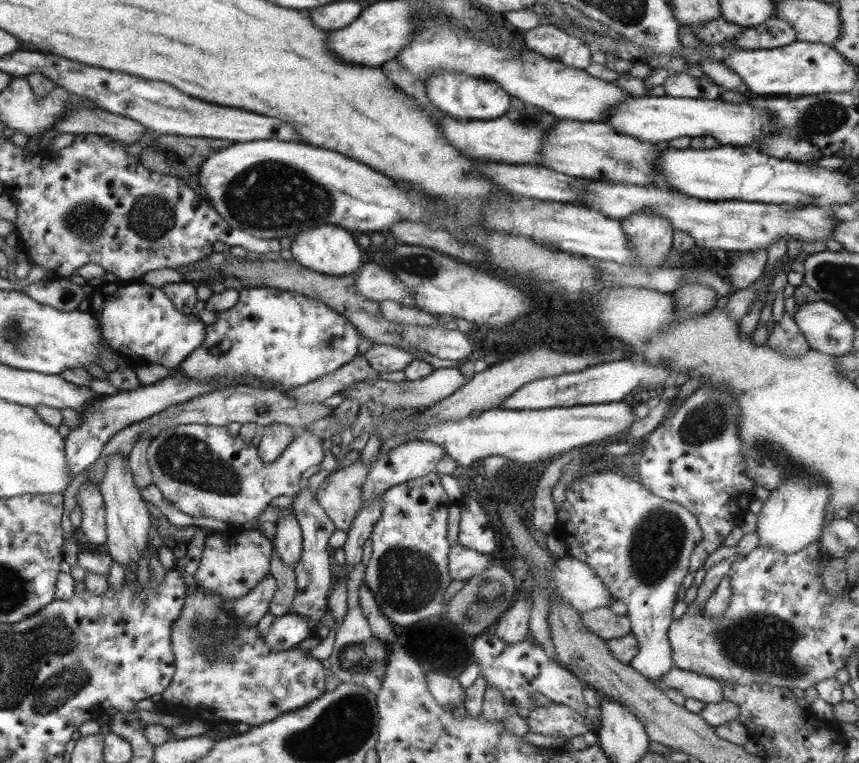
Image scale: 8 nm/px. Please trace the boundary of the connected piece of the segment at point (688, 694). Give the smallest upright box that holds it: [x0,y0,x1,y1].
[657,666,725,704]

